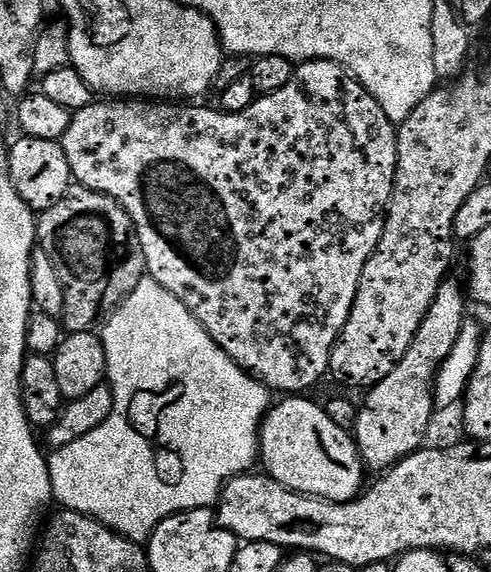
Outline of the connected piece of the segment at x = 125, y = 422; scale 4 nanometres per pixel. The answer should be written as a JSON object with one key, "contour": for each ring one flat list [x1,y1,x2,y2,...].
{"contour":[[148,275,142,278,141,283,128,295,126,300,110,314,108,320,101,326,100,336,106,352,106,375,110,390,114,393,112,411,100,427,88,431,84,439,76,439,76,443,68,443,68,447,55,449,49,454,50,482,52,483,52,497,59,501,63,510,72,513,83,513,85,517,96,519,109,529,115,529,121,537,139,543,149,542,150,536,164,519,189,509,205,509,213,506,222,495,223,487,234,477,241,477,243,473,251,472,260,457,260,430,262,419,272,408,271,390,263,385,257,377,251,377,246,370,241,369,232,358,224,352,204,331,204,327,194,318,192,311,172,295,160,283,153,281]]}

